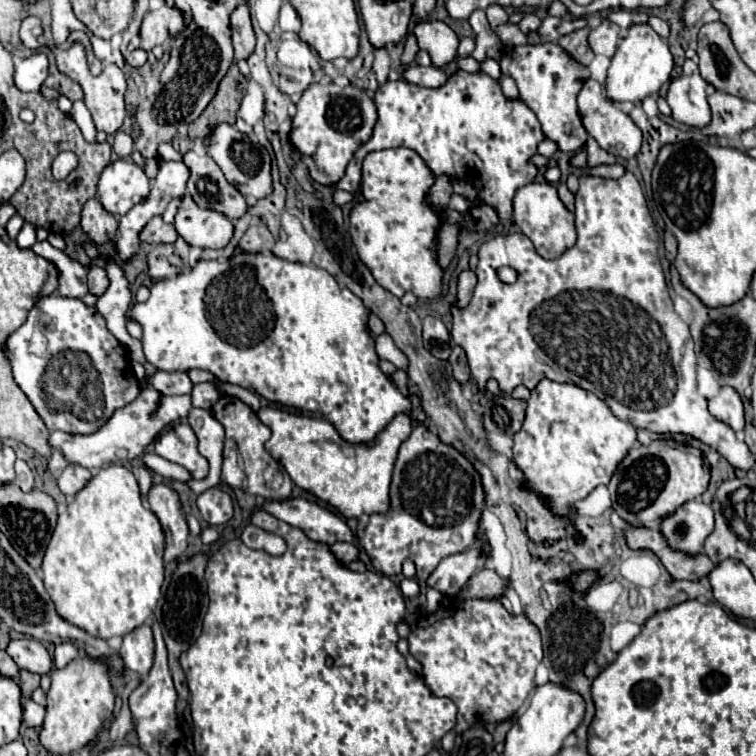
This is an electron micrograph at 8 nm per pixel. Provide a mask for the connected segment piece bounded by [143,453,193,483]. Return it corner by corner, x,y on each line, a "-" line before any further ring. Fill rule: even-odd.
145,453
143,455
143,463
151,471
163,475
165,479
175,479
175,481
183,481
183,483
187,483
187,481
193,479
185,467
179,467
177,463
171,463
171,461
167,461
167,459
163,459
163,457
155,455
155,453

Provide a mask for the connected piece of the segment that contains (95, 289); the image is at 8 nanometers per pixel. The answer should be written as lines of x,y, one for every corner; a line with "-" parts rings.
89,267
87,275
89,275
89,291
95,293
95,295
101,295
109,285
105,271
101,267

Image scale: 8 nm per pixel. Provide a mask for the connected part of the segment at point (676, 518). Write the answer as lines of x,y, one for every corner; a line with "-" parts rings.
701,499
687,501
659,529
673,549
699,553
705,537
713,531
713,507

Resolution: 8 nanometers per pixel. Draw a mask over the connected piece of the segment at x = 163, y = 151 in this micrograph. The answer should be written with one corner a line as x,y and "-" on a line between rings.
171,144
169,146
159,146
157,150
157,159
164,161
179,161
182,158
182,154
175,150

